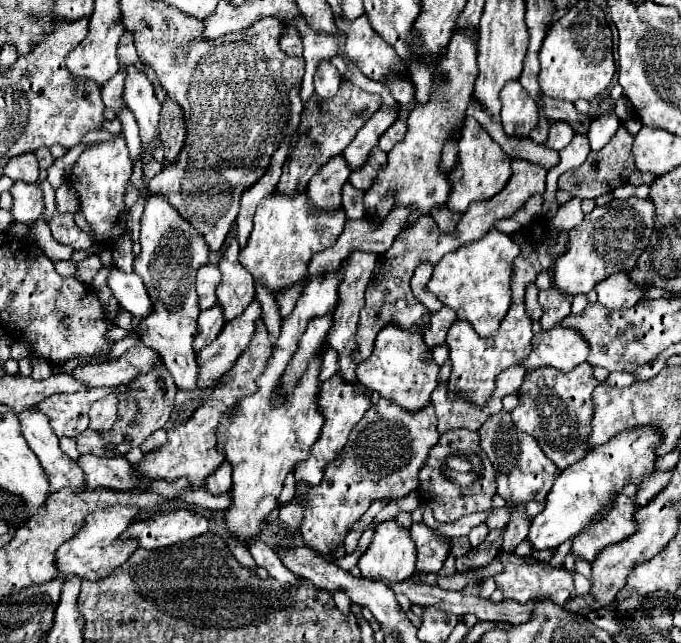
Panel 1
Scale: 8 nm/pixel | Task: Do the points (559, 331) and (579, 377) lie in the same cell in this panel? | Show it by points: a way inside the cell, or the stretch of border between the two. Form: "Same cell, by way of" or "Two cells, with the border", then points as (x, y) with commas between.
Two cells, with the border (527, 371), (547, 366), (566, 373), (587, 361)

